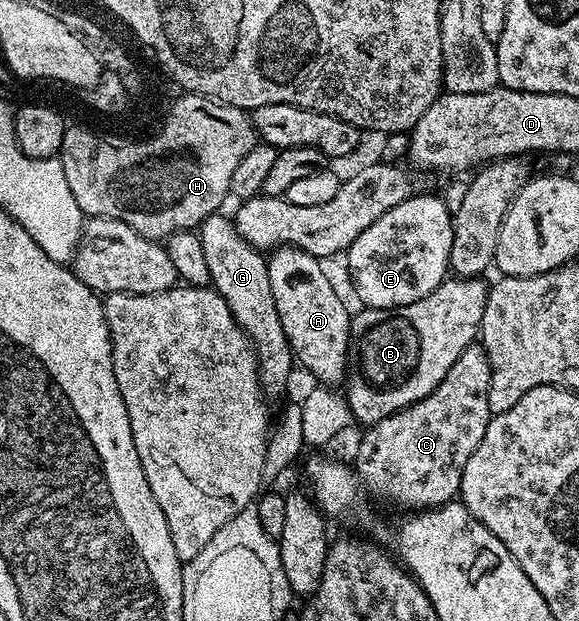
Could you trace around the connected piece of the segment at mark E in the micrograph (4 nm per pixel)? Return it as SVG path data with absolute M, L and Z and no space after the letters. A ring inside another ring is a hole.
M406 196L364 229L348 247L349 273L358 299L373 309L396 311L431 295L450 272L452 242L453 214L445 206L444 196Z

